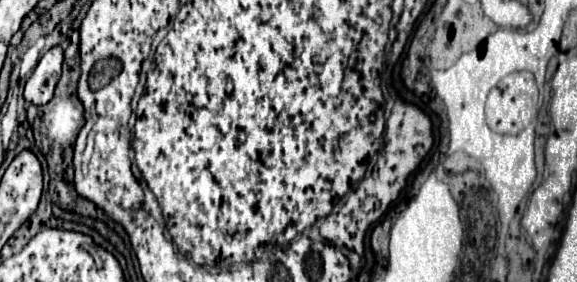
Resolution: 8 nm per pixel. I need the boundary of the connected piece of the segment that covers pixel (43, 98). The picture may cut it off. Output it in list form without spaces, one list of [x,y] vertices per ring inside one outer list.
[[[60,45],[52,47],[36,65],[32,71],[26,89],[24,89],[24,99],[34,105],[46,105],[52,95],[54,87],[60,79],[62,73],[62,61],[64,61],[64,49]]]

